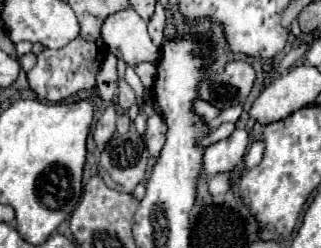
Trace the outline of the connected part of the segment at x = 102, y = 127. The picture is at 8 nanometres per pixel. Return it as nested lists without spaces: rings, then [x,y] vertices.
[[[108,106],[104,110],[104,114],[100,116],[100,120],[96,122],[94,132],[92,132],[96,146],[106,144],[110,140],[110,136],[114,134],[114,130],[116,130],[116,110],[114,110],[114,106]]]

